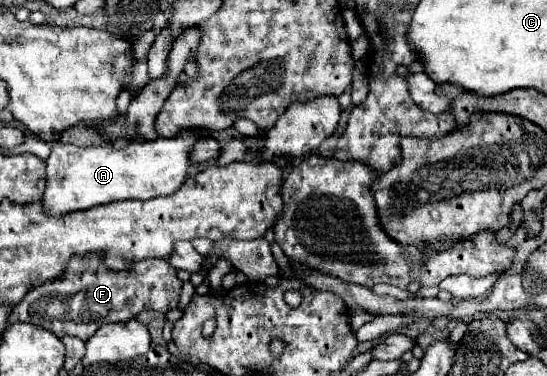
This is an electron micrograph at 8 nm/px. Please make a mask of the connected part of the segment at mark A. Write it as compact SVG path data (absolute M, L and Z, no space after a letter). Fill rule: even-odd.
M181 129L173 137L131 141L121 149L111 145L65 149L55 143L47 159L47 187L43 195L45 211L57 215L113 201L143 201L159 195L173 195L183 185L189 171L187 167L191 165L191 149L203 139L203 135L203 129Z

